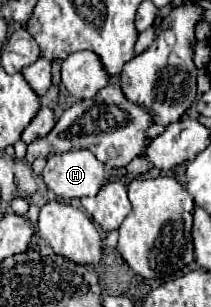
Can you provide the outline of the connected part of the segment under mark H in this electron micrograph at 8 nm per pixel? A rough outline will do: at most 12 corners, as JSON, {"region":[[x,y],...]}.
{"region":[[88,149],[48,159],[42,179],[62,199],[94,197],[104,165]]}

